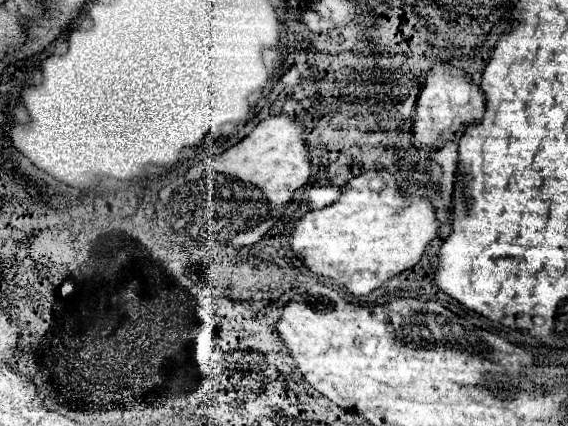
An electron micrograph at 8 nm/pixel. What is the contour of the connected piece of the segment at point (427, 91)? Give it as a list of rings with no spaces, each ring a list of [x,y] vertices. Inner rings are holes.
[[[436,63],[424,81],[424,89],[418,99],[416,119],[412,125],[412,143],[416,149],[440,151],[458,131],[464,131],[472,123],[480,123],[484,115],[482,89],[474,87],[464,71],[446,63]]]

